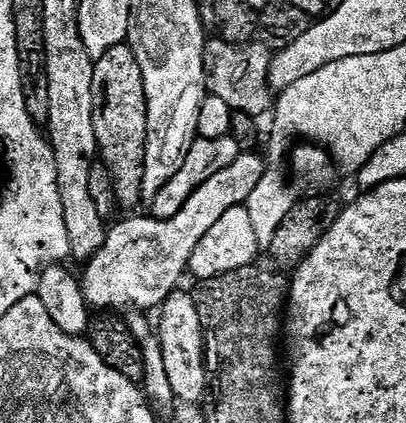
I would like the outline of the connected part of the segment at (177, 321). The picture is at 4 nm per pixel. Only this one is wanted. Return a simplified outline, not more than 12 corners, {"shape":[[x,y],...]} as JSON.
{"shape":[[188,291],[163,301],[155,331],[173,395],[205,399],[205,331]]}

